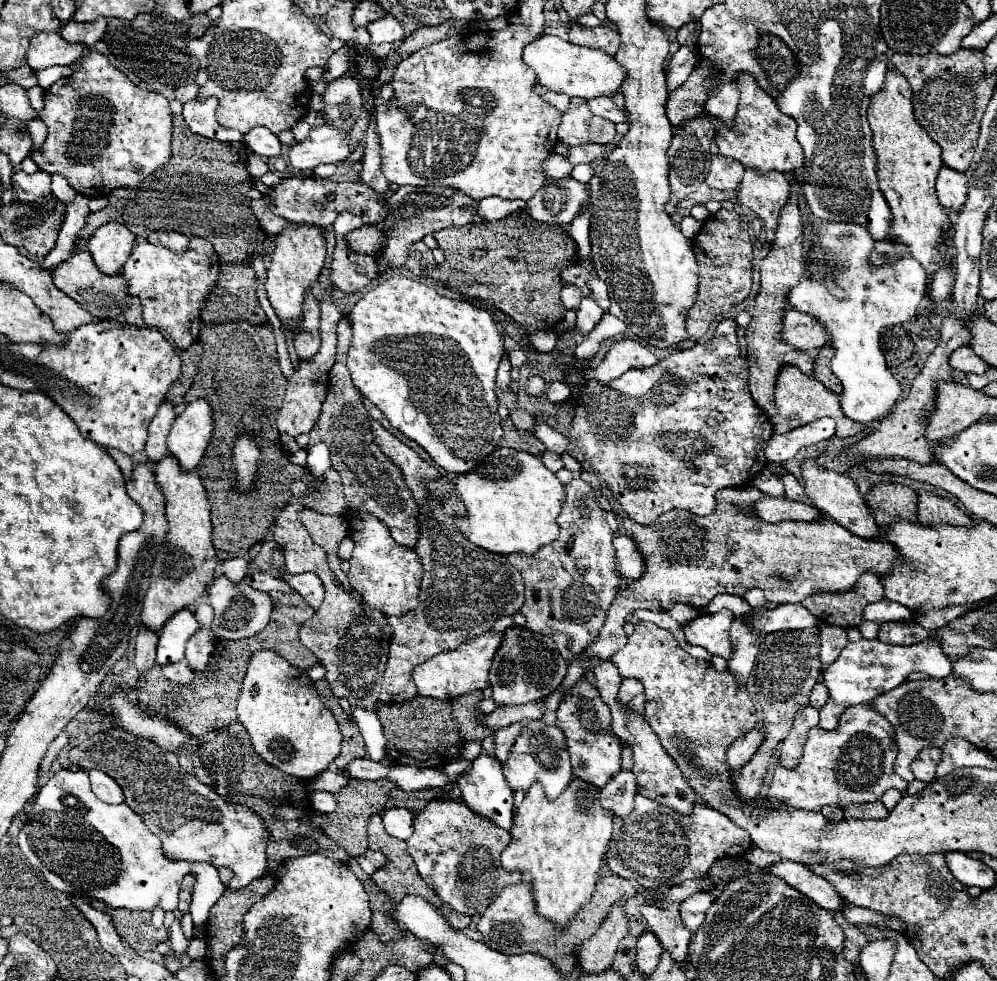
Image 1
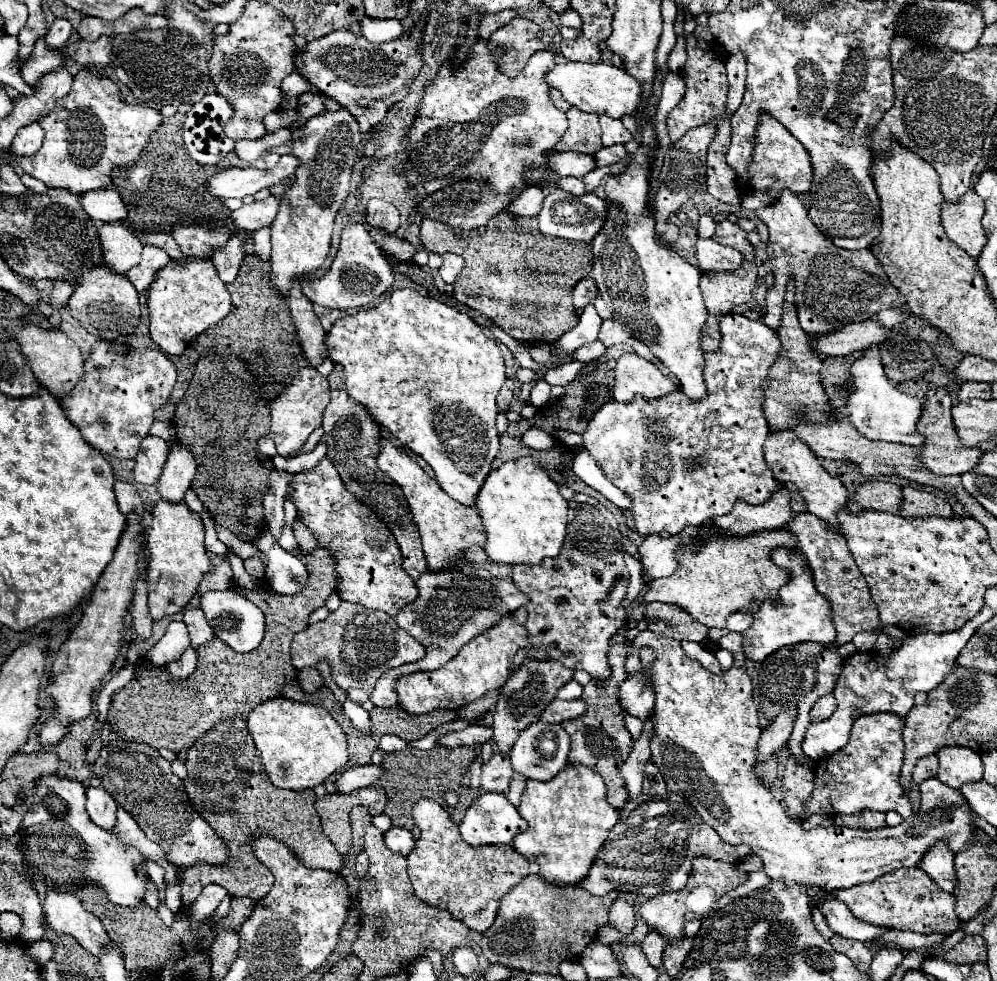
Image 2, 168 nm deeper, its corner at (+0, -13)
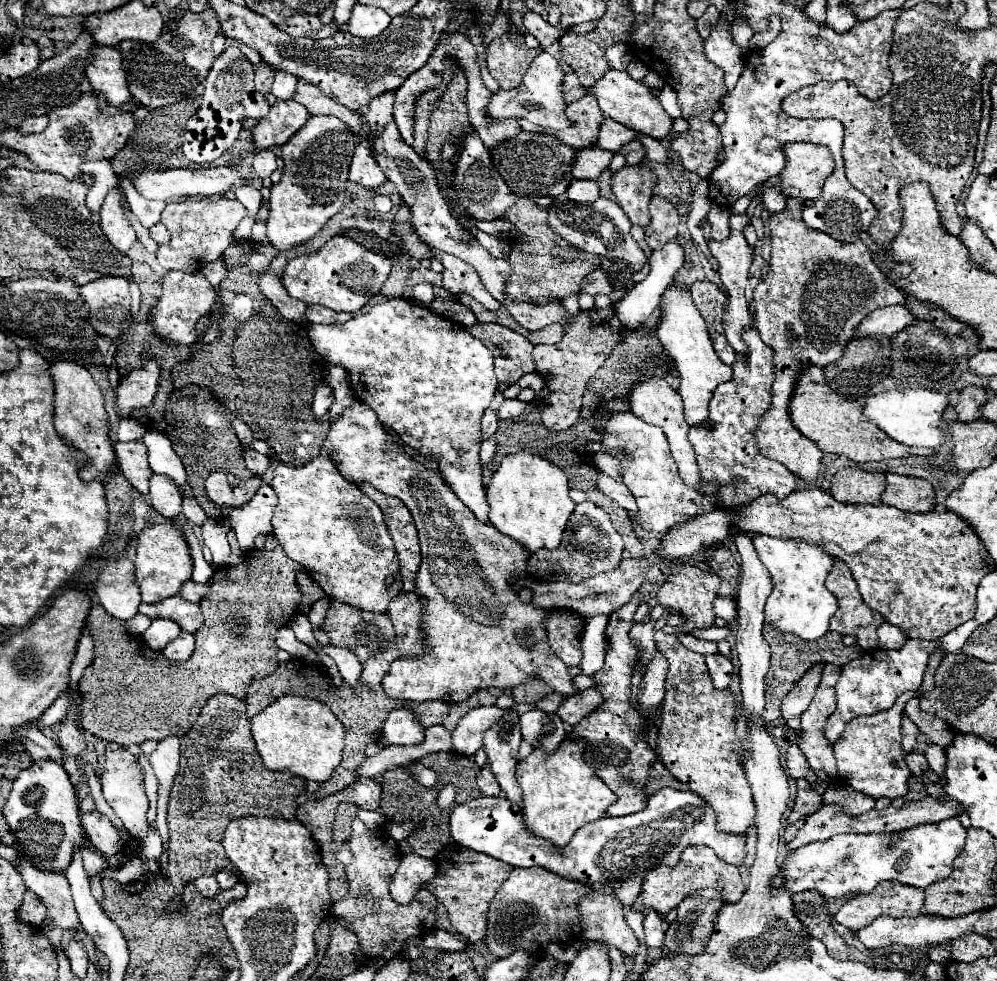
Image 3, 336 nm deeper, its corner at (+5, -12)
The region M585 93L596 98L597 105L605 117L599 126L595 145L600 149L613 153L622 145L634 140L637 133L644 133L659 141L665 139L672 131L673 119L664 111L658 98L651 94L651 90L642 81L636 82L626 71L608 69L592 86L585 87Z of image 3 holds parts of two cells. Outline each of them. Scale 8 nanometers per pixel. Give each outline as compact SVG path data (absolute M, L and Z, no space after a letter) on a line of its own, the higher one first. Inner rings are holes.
M608 69L601 78L593 82L592 86L585 87L585 93L596 98L604 117L610 117L611 120L637 133L644 133L659 141L665 139L672 131L673 119L664 111L658 98L651 94L651 90L642 81L636 82L626 71Z
M605 117L599 126L598 138L595 146L609 152L616 152L622 145L636 138L637 132L622 124Z

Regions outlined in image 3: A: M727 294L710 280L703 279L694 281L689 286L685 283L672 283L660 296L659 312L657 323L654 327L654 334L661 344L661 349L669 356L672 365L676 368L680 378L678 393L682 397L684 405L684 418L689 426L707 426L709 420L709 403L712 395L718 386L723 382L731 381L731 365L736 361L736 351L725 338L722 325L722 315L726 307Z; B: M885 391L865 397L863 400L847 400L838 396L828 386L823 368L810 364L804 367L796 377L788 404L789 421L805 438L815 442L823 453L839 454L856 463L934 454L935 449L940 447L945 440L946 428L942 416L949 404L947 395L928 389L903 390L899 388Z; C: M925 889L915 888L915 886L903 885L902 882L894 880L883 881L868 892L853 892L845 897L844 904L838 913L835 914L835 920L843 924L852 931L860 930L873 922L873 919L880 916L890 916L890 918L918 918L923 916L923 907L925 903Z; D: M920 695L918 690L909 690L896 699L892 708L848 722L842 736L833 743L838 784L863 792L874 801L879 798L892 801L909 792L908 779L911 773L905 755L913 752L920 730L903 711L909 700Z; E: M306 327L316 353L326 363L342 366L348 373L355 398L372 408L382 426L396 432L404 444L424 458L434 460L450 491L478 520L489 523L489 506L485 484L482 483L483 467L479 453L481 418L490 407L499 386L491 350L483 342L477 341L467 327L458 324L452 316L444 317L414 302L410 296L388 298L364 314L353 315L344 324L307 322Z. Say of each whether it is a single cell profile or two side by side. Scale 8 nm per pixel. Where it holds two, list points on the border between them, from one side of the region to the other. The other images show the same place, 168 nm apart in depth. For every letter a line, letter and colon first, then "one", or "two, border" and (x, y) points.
A: two, border (690, 286), (688, 289), (691, 300), (703, 317), (713, 350), (730, 366)
B: two, border (862, 400), (860, 415), (893, 440), (903, 445), (934, 449)
C: one
D: two, border (903, 713), (900, 720), (899, 741), (901, 749), (905, 754)
E: one

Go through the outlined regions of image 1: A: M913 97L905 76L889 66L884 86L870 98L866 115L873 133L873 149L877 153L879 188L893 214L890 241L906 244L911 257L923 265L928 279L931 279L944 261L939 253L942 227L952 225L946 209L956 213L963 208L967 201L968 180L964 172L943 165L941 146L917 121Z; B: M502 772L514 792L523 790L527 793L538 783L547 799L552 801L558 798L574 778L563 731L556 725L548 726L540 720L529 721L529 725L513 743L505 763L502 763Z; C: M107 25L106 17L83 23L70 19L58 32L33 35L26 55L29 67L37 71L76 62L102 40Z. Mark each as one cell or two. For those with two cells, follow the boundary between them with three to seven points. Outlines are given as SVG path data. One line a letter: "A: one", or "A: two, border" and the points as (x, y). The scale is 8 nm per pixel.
A: two, border (943, 166), (938, 170), (934, 187), (938, 201), (946, 208)
B: one
C: two, border (58, 32), (66, 41), (83, 43), (88, 48)

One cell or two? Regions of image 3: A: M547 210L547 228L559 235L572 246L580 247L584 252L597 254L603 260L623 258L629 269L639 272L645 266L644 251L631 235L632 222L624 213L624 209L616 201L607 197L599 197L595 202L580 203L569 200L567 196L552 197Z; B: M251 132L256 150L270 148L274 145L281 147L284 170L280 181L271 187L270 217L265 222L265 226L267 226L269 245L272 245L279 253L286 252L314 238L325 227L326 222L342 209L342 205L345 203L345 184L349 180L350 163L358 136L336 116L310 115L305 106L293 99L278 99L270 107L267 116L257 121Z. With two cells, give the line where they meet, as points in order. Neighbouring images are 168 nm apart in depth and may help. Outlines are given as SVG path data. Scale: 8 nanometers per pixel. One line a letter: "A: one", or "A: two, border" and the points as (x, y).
A: one
B: two, border (311, 115), (296, 131), (280, 146)

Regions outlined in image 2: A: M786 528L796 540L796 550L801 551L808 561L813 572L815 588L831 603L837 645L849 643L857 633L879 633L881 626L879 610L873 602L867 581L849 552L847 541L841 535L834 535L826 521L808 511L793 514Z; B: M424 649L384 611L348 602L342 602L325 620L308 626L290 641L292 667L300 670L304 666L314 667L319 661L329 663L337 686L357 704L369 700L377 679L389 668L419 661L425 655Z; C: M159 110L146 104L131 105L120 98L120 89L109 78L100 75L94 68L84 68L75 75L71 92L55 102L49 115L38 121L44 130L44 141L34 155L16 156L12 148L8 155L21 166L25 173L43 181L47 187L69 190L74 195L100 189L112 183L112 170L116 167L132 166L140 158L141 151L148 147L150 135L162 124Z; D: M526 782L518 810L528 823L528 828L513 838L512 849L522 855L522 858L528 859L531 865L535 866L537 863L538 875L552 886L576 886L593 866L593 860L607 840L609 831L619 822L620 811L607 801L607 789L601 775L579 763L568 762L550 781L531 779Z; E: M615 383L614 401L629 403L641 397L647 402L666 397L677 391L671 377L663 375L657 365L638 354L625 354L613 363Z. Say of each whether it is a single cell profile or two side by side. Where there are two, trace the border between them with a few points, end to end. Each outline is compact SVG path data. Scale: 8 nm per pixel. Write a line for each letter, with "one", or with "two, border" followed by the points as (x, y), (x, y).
A: one
B: one
C: one
D: one
E: one

